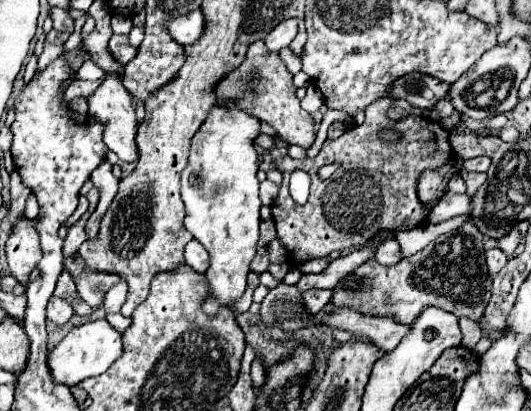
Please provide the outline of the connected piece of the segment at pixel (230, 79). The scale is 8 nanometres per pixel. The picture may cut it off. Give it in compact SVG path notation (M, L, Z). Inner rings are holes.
M255 41L249 45L243 65L239 69L235 69L233 73L229 73L225 77L225 81L219 81L219 89L215 89L215 95L217 95L217 101L239 99L237 105L241 109L247 109L259 121L269 123L277 131L277 135L281 135L281 139L285 143L307 149L315 143L315 137L317 137L315 127L313 127L315 121L307 111L301 109L295 91L297 89L293 85L293 75L287 71L279 53L269 51L263 41ZM251 69L255 69L259 73L257 79L251 79ZM249 87L255 87L255 91L251 91Z

